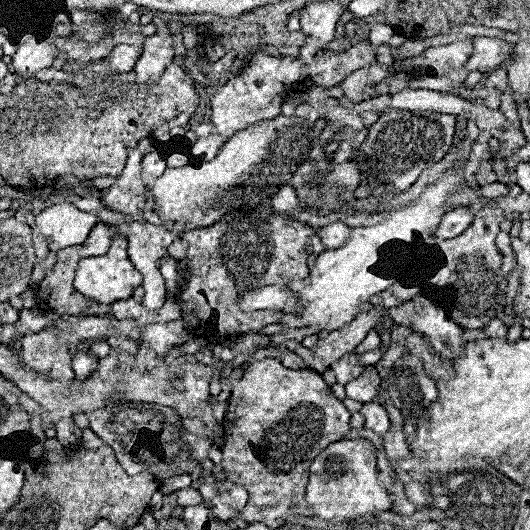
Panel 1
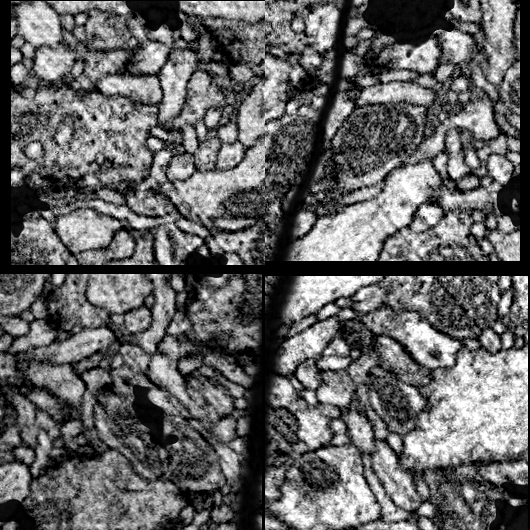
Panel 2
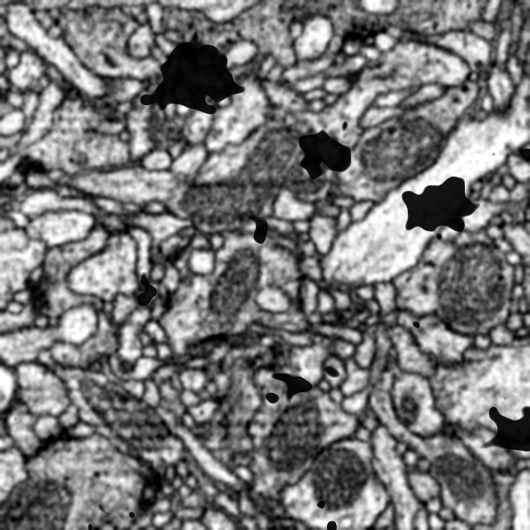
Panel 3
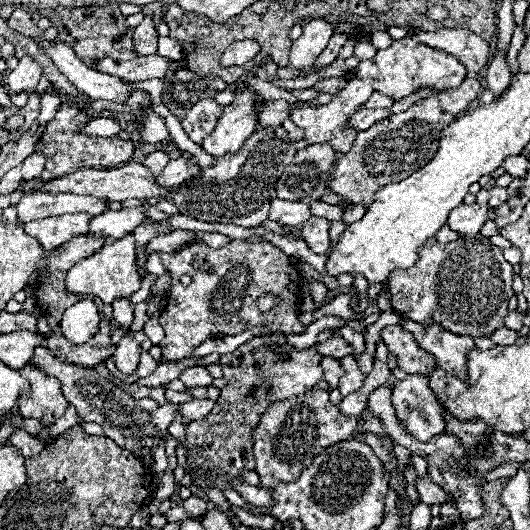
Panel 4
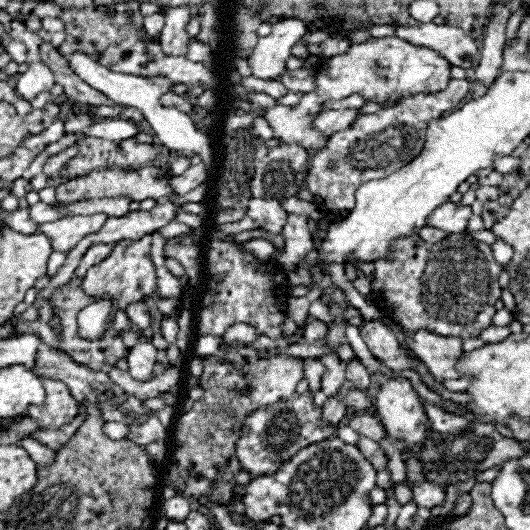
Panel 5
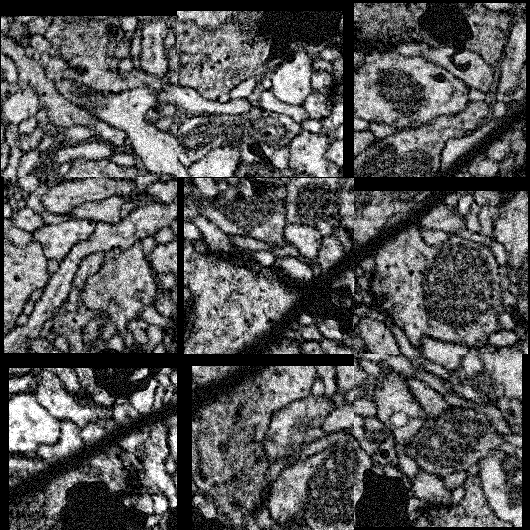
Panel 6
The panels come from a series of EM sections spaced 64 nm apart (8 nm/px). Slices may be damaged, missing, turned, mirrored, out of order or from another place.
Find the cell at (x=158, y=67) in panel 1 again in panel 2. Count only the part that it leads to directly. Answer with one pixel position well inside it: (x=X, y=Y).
(x=178, y=70)

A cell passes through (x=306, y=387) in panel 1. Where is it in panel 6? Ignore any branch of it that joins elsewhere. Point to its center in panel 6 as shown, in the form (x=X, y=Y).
(x=290, y=431)

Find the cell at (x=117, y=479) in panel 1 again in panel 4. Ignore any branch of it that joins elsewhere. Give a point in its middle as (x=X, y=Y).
(x=74, y=487)

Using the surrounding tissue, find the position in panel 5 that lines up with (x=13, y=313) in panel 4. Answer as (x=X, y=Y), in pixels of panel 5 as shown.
(x=24, y=314)

